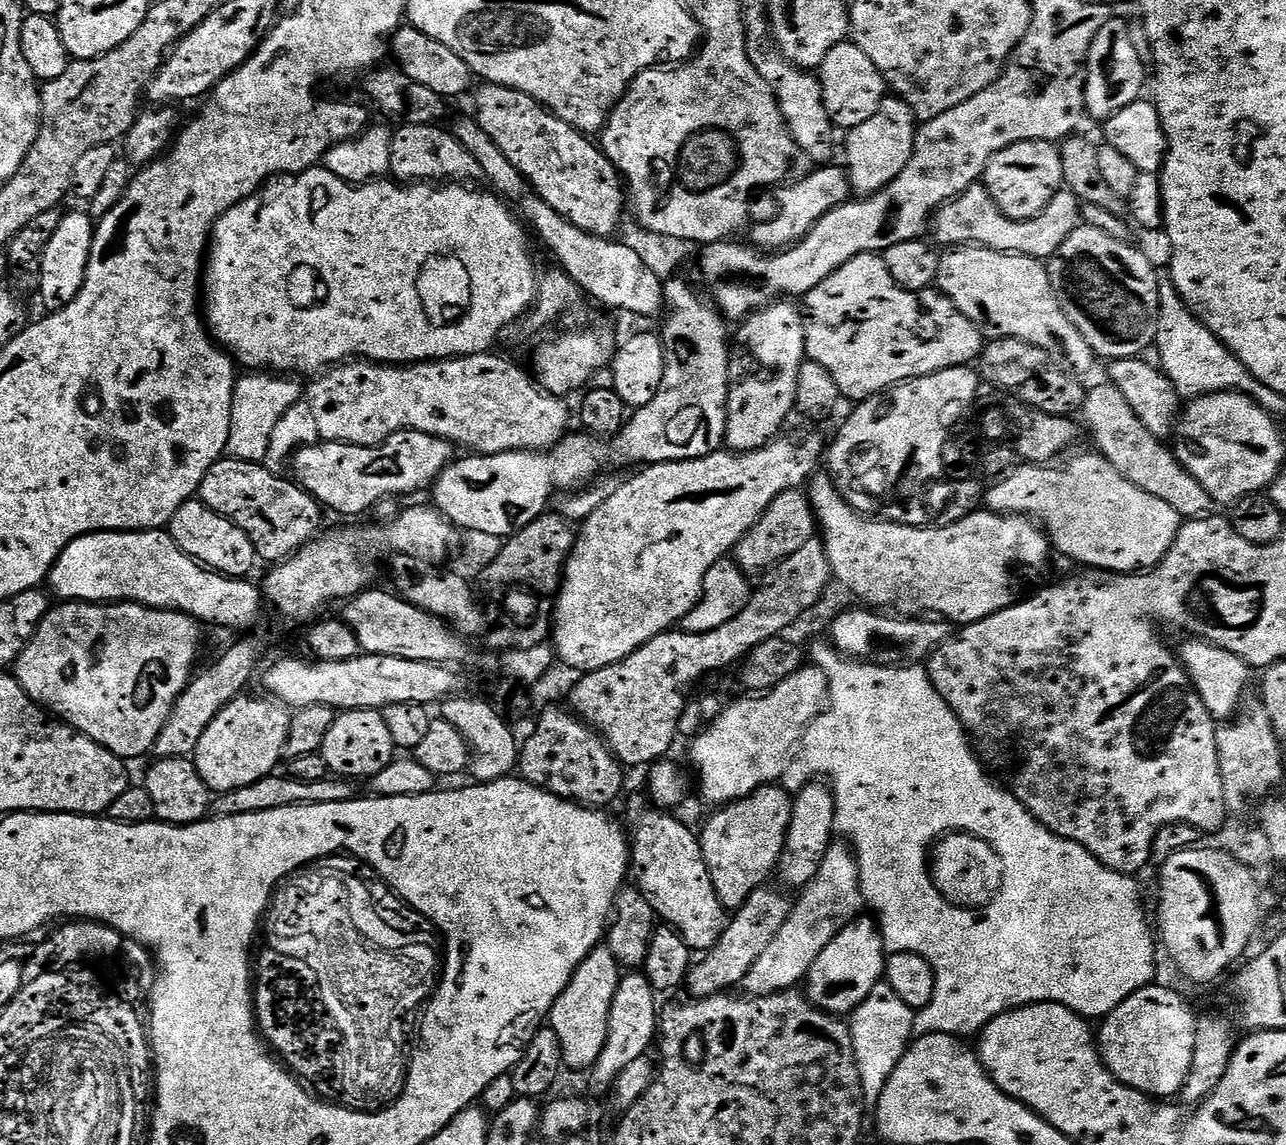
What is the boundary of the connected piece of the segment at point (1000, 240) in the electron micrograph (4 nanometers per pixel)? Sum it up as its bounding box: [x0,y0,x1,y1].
[934,182,1082,262]

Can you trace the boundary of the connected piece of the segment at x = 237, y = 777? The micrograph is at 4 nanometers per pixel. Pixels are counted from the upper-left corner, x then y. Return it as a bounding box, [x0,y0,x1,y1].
[194,694,293,794]

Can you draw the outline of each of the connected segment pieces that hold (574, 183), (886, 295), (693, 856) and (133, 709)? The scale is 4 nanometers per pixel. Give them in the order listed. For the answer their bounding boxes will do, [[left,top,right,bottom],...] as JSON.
[[471,82,626,237],[802,252,986,402],[628,799,730,954],[14,602,202,762]]

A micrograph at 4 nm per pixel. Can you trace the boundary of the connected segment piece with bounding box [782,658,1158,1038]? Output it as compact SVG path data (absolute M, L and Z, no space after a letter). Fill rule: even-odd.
M856 658L844 663L848 664L840 664L831 671L830 699L824 711L804 729L804 739L800 741L794 755L788 761L782 784L789 793L795 794L817 778L827 778L830 781L832 796L836 799L835 835L851 844L855 851L860 871L860 893L867 911L880 926L885 953L914 952L919 956L925 956L932 964L936 975L936 996L926 1007L916 1012L915 1035L929 1036L941 1032L947 1036L975 1037L983 1032L990 1021L1002 1013L1009 1012L1011 1008L1024 1008L1028 1004L1061 1004L1085 1018L1093 1018L1092 1016L1103 1018L1109 1016L1122 1002L1126 1002L1130 994L1153 983L1157 979L1158 944L1154 939L1153 929L1152 932L1148 929L1148 920L1144 917L1144 904L1140 901L1140 888L1132 881L1135 879L1131 875L1115 872L1114 869L1106 867L1097 856L1090 854L1073 840L1054 834L1045 824L1038 822L1034 814L1030 814L1026 806L1022 806L1022 802L1018 802L1007 787L999 788L998 785L992 784L993 777L978 759L959 718L938 694L923 667L889 666L861 662ZM947 832L956 833L946 837L937 846L936 853L932 856L931 876L928 873L928 847L935 842L936 836L944 836Z

